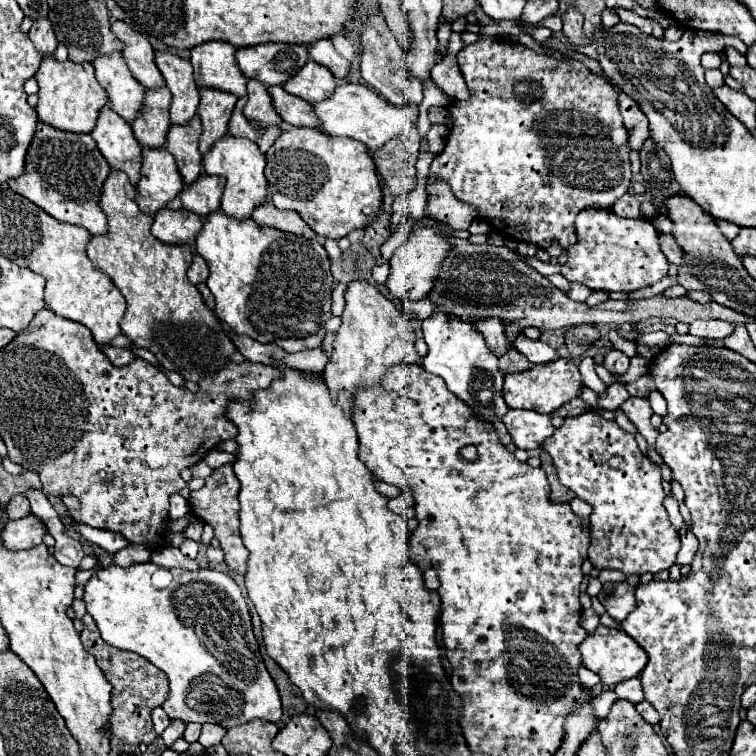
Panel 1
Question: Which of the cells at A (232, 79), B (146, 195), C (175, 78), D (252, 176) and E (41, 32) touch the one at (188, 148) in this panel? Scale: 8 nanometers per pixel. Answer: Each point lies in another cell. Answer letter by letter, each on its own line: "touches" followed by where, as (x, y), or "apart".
A: apart
B: touches (176, 165)
C: touches (185, 124)
D: touches (202, 164)
E: apart

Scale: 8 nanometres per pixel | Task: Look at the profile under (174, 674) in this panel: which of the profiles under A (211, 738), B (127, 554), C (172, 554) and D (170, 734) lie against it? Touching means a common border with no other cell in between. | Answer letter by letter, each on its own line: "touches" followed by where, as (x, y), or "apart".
A: touches (215, 723)
B: touches (131, 564)
C: touches (174, 567)
D: touches (180, 719)

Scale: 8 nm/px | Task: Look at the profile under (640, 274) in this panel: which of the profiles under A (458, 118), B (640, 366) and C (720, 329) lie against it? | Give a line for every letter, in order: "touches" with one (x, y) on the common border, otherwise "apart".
A: touches (577, 214)
B: apart
C: apart

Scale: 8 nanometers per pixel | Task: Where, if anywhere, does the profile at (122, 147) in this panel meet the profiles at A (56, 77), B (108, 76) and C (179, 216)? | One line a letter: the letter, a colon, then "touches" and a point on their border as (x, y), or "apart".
A: touches (97, 117)
B: touches (118, 115)
C: apart

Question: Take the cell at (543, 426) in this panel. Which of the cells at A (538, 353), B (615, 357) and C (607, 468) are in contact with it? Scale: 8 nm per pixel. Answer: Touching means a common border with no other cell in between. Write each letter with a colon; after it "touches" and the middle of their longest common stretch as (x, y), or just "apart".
A: apart
B: apart
C: touches (548, 437)

